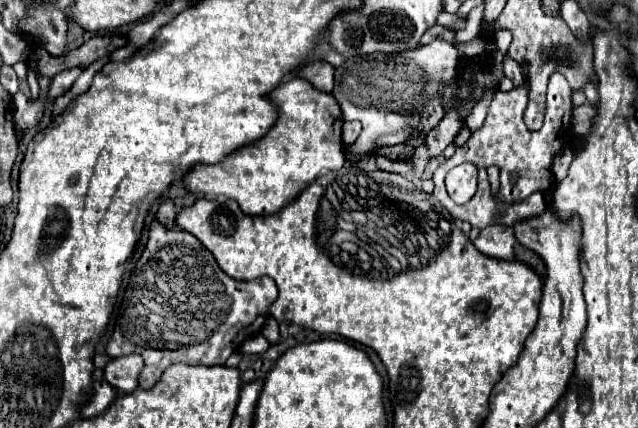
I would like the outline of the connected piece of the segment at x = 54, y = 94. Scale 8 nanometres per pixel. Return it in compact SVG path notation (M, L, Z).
M73 67L73 69L65 69L63 73L57 73L55 77L53 77L53 83L51 83L51 87L49 87L49 97L51 99L57 99L57 97L61 97L73 83L75 83L75 79L81 75L81 67Z

